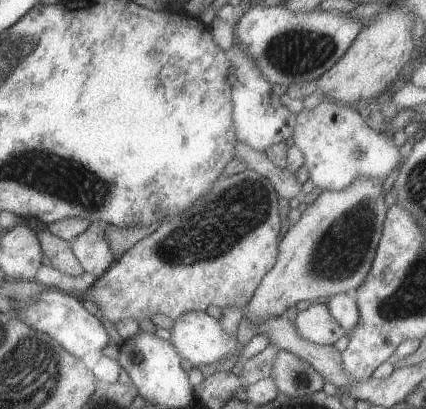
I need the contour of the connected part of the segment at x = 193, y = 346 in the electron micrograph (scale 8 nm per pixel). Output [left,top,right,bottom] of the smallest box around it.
[169,311,270,367]

